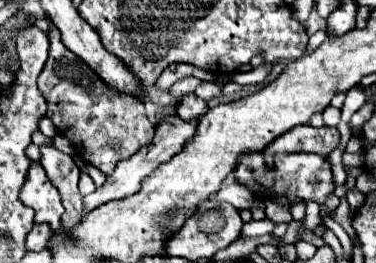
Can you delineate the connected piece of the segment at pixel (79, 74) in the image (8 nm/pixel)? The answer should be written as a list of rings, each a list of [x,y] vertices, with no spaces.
[[[51,26],[49,42],[49,60],[39,74],[39,90],[47,100],[47,116],[55,124],[57,132],[73,144],[83,162],[97,166],[109,176],[121,160],[135,156],[153,140],[155,126],[145,116],[143,102],[135,96],[125,96],[107,88],[97,72],[93,72],[83,60],[77,60],[77,56],[61,44],[55,26]]]

